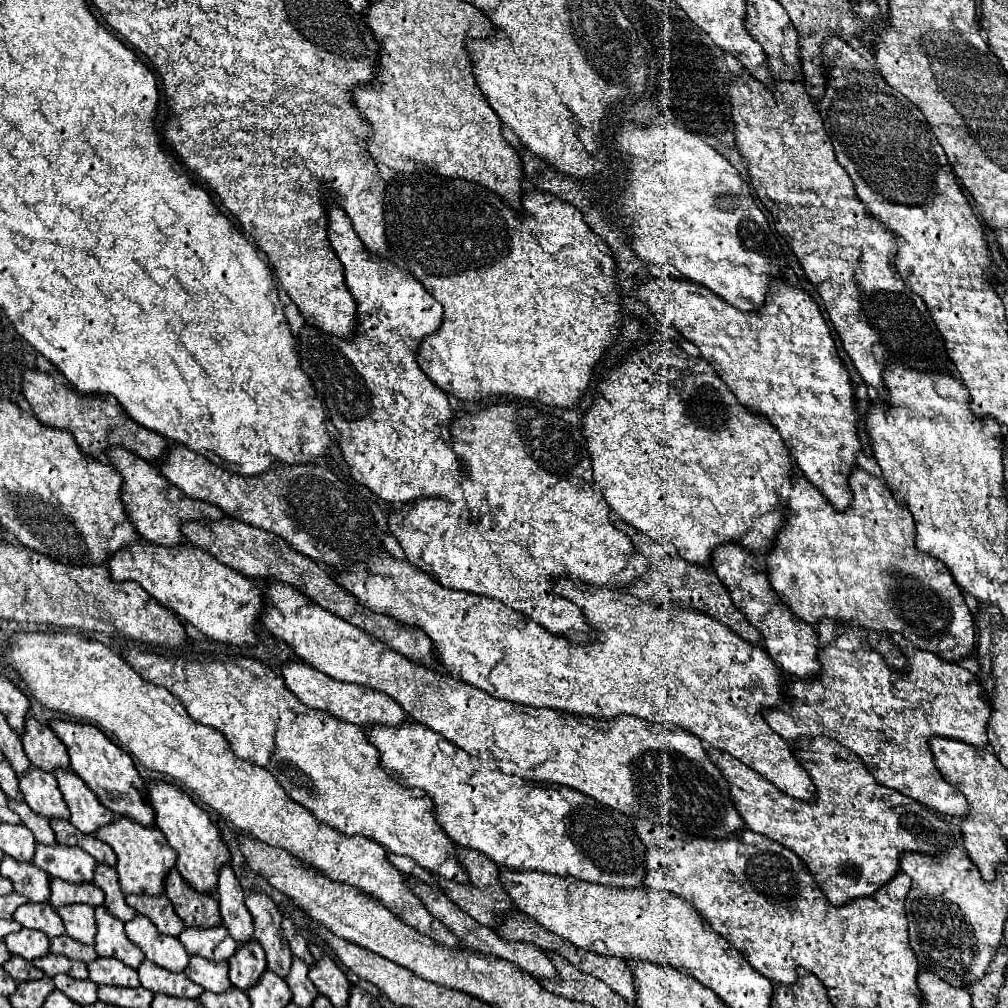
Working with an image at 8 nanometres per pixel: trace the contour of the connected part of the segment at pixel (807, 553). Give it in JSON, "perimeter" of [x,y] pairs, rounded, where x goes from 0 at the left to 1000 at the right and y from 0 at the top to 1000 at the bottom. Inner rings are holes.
{"perimeter":[[[852,462],[846,464],[842,482],[846,486],[844,504],[840,508],[828,508],[803,476],[799,476],[795,470],[789,470],[787,484],[783,488],[781,516],[767,546],[761,550],[763,577],[773,589],[775,597],[779,597],[791,613],[807,619],[809,623],[816,613],[856,621],[862,627],[862,643],[876,649],[878,657],[890,667],[898,667],[900,653],[886,637],[884,629],[894,629],[912,645],[926,647],[939,657],[965,653],[969,647],[967,615],[939,562],[930,554],[912,550],[908,546],[908,518],[902,506],[888,498],[886,490],[872,474],[860,470]]]}

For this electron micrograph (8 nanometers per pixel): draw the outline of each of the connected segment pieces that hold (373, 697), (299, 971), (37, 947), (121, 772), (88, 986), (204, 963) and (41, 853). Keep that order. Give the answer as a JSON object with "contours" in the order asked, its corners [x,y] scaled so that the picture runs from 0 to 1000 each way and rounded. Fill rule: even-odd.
{"contours":[[[[285,659],[285,661],[281,661],[281,673],[283,673],[283,681],[305,702],[314,702],[314,704],[326,706],[328,710],[332,710],[336,714],[354,718],[358,722],[368,722],[370,718],[376,718],[376,720],[400,720],[400,718],[404,718],[402,704],[392,694],[388,694],[384,688],[372,687],[370,683],[336,677],[336,675],[313,665],[311,661],[305,661],[305,659]]],[[[291,948],[291,956],[289,956],[289,962],[287,962],[283,974],[287,976],[287,980],[291,984],[291,994],[295,998],[309,998],[311,990],[316,986],[314,980],[311,978],[311,974],[305,970],[305,964],[307,964],[307,958],[303,954],[299,954],[299,950]]],[[[21,921],[19,925],[13,925],[5,931],[5,937],[11,946],[21,946],[25,952],[33,952],[39,948],[49,946],[49,931],[41,927],[39,923]]],[[[51,714],[49,722],[66,740],[70,750],[70,764],[80,770],[80,774],[96,788],[98,796],[112,804],[114,808],[124,808],[142,819],[152,819],[152,804],[146,798],[146,784],[142,772],[136,768],[130,750],[114,740],[96,720],[78,718],[68,714]]],[[[57,966],[57,970],[53,970],[55,978],[68,988],[72,994],[84,998],[84,996],[92,996],[96,994],[96,978],[92,978],[92,974],[86,972],[76,972],[76,970],[64,970],[64,966]]],[[[188,950],[188,958],[184,960],[184,966],[188,972],[197,976],[201,982],[207,984],[223,984],[229,974],[227,974],[227,958],[225,954],[207,954],[205,950]]],[[[37,835],[33,857],[55,871],[78,877],[92,873],[92,863],[96,855],[78,839],[45,839]]]]}

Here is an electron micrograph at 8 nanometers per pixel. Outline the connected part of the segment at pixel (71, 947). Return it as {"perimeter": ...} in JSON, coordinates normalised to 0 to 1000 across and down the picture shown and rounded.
{"perimeter":[[[66,927],[57,929],[57,931],[51,931],[51,944],[53,946],[63,946],[66,950],[80,952],[80,954],[90,954],[90,952],[96,950],[94,938],[84,938],[80,935],[74,935]]]}

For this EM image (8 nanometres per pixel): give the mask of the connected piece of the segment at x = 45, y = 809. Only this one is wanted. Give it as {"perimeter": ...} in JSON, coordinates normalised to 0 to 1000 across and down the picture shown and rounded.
{"perimeter":[[[31,760],[23,770],[19,770],[19,782],[25,796],[37,808],[47,812],[68,812],[66,798],[61,792],[53,766]]]}

